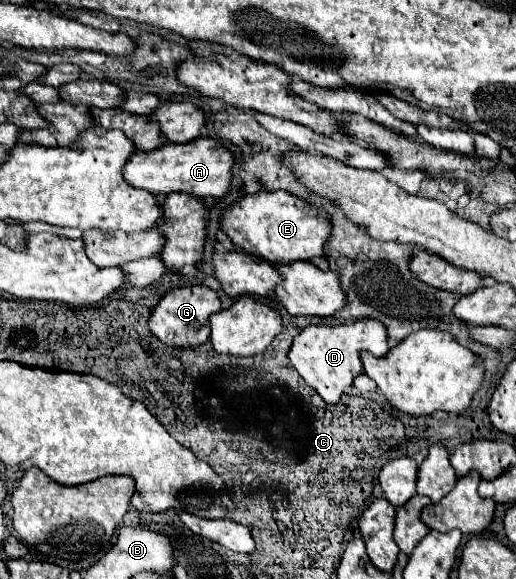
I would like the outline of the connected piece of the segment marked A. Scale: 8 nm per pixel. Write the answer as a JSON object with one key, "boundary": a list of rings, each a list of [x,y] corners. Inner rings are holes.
{"boundary":[[[197,137],[189,143],[165,143],[155,151],[135,151],[131,163],[125,167],[125,179],[139,189],[151,191],[155,195],[169,195],[169,193],[191,193],[197,197],[223,197],[231,191],[231,169],[235,165],[233,153],[215,137]]]}

